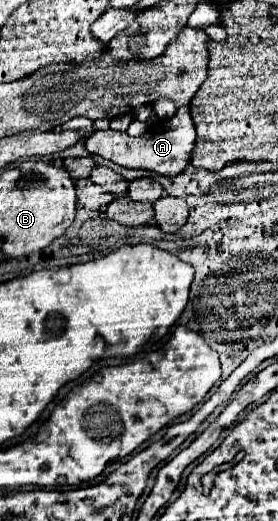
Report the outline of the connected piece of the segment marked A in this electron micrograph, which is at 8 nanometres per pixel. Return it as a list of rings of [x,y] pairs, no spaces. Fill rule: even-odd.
[[[182,106],[170,120],[160,124],[156,122],[152,128],[146,130],[146,134],[138,138],[132,138],[126,132],[116,132],[116,130],[104,130],[104,132],[96,130],[86,138],[84,144],[90,154],[98,154],[104,160],[110,160],[118,166],[142,168],[162,176],[176,176],[186,168],[194,148],[194,140],[196,140],[196,132],[194,132],[194,122],[190,118],[190,110],[188,106]]]

